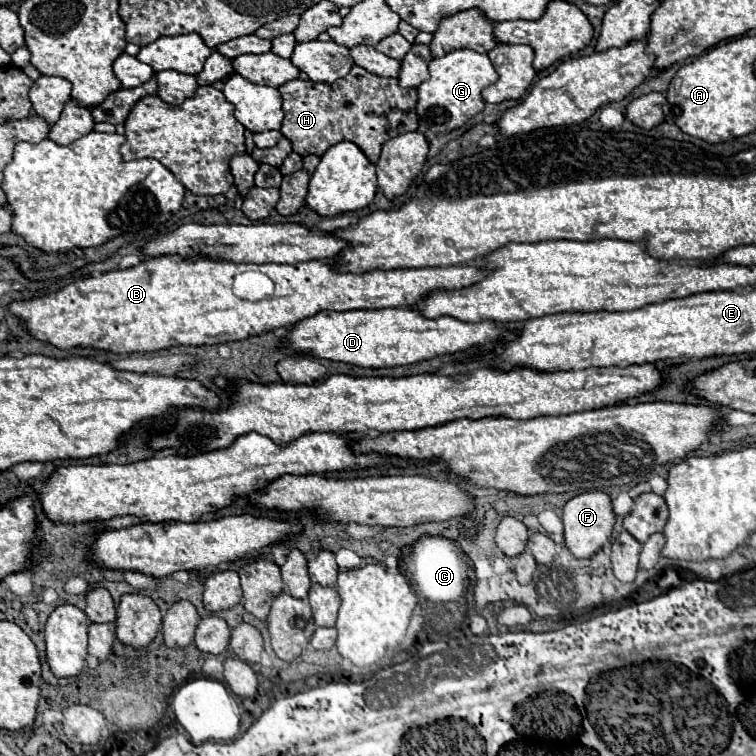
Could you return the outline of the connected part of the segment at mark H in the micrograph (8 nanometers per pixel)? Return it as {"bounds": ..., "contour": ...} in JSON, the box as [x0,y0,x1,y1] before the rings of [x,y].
{"bounds":[278,65,418,163],"contour":[[[354,65],[350,73],[334,83],[314,83],[308,79],[292,79],[278,87],[284,103],[282,135],[292,141],[292,149],[298,155],[324,155],[328,147],[340,141],[356,143],[366,157],[376,163],[382,143],[394,135],[416,131],[418,93],[412,87],[400,87],[398,79],[386,79]]]}

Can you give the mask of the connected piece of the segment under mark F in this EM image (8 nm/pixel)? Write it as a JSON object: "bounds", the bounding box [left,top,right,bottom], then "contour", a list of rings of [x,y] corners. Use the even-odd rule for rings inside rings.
{"bounds":[562,491,616,559],"contour":[[[588,491],[588,493],[580,493],[580,495],[572,497],[564,505],[564,517],[562,519],[564,519],[566,547],[572,551],[574,557],[586,559],[586,557],[596,553],[598,549],[602,549],[610,541],[616,515],[612,511],[612,503],[610,503],[610,497],[606,493],[602,493],[602,491]]]}

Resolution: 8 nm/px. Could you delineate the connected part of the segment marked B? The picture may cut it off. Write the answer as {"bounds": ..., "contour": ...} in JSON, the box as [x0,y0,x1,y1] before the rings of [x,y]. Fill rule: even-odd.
{"bounds":[8,257,486,355],"contour":[[[156,257],[156,259],[146,259],[142,261],[140,265],[136,267],[130,267],[130,269],[116,269],[116,271],[108,271],[108,273],[102,273],[98,277],[84,277],[84,279],[76,279],[72,283],[68,283],[66,287],[54,291],[54,293],[48,293],[44,297],[32,297],[32,299],[22,299],[22,301],[12,301],[8,305],[8,311],[12,315],[16,315],[26,331],[38,339],[38,341],[46,341],[58,349],[72,349],[72,347],[88,347],[88,349],[104,349],[104,351],[110,351],[110,353],[120,353],[120,355],[126,355],[126,353],[152,353],[152,351],[162,351],[162,349],[170,349],[170,347],[186,347],[186,345],[216,345],[216,343],[228,343],[228,341],[240,341],[240,339],[246,339],[250,335],[260,335],[260,333],[266,333],[266,331],[272,331],[272,329],[280,329],[280,327],[288,327],[288,325],[294,325],[306,317],[312,317],[324,309],[332,309],[332,311],[350,311],[350,309],[384,309],[384,307],[414,307],[426,293],[434,291],[434,289],[460,289],[460,287],[468,287],[476,281],[480,281],[486,273],[480,269],[480,267],[474,267],[474,265],[462,265],[462,267],[426,267],[426,269],[394,269],[394,271],[382,271],[382,269],[376,269],[376,271],[368,271],[368,273],[362,273],[362,275],[354,275],[354,273],[336,273],[326,261],[304,261],[304,263],[296,263],[296,265],[278,265],[278,263],[264,263],[264,265],[254,265],[254,263],[226,263],[226,261],[210,261],[210,259],[196,259],[194,263],[192,261],[186,261],[182,257]],[[242,271],[262,271],[266,273],[276,289],[274,289],[274,295],[270,297],[264,297],[260,301],[248,301],[248,299],[240,299],[232,293],[232,279],[234,275],[242,273]]]}

